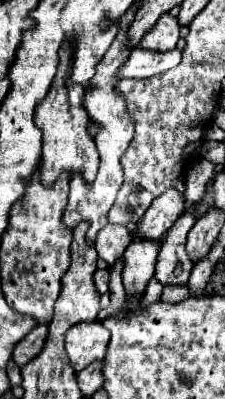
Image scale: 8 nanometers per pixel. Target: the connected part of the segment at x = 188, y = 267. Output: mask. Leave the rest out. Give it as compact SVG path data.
M186 212L168 230L164 244L160 248L160 254L158 254L158 262L156 262L156 278L162 284L186 284L188 282L194 264L186 256L184 244L186 244L186 234L194 226L194 222L196 220L192 212Z

